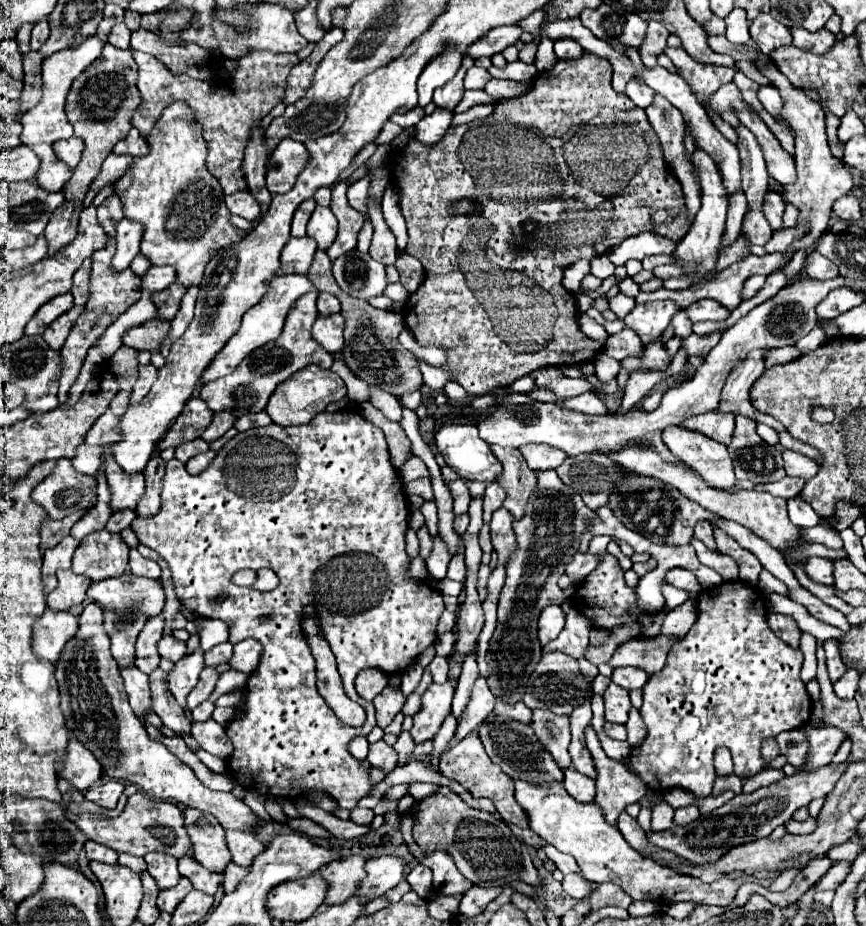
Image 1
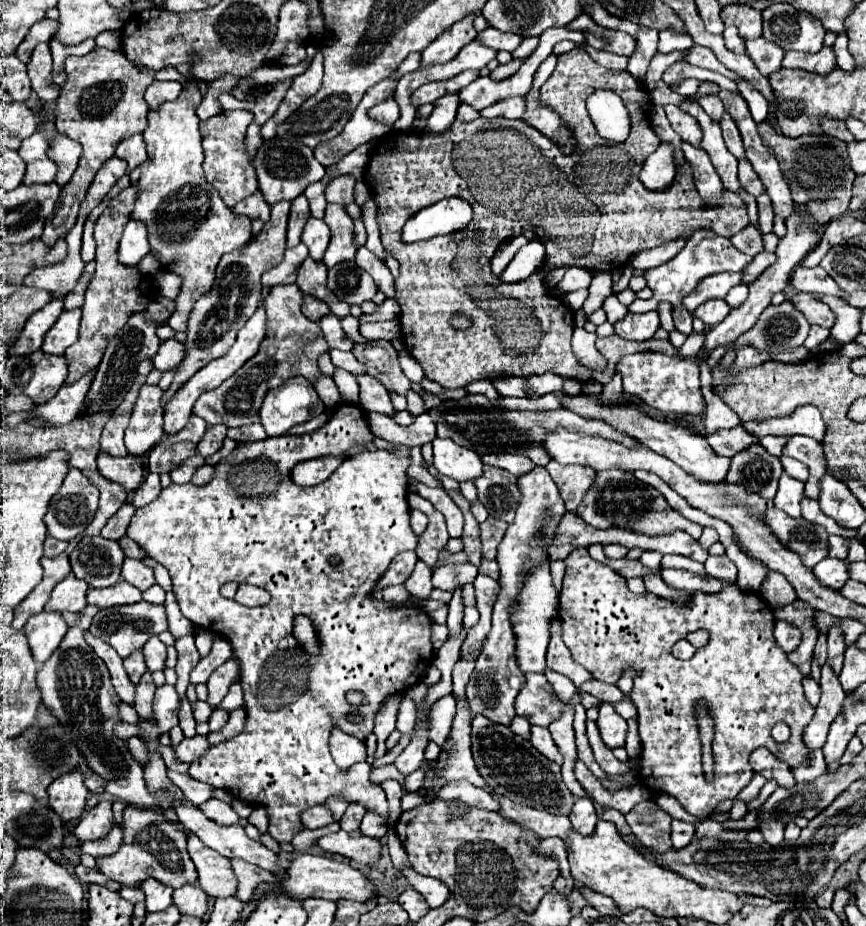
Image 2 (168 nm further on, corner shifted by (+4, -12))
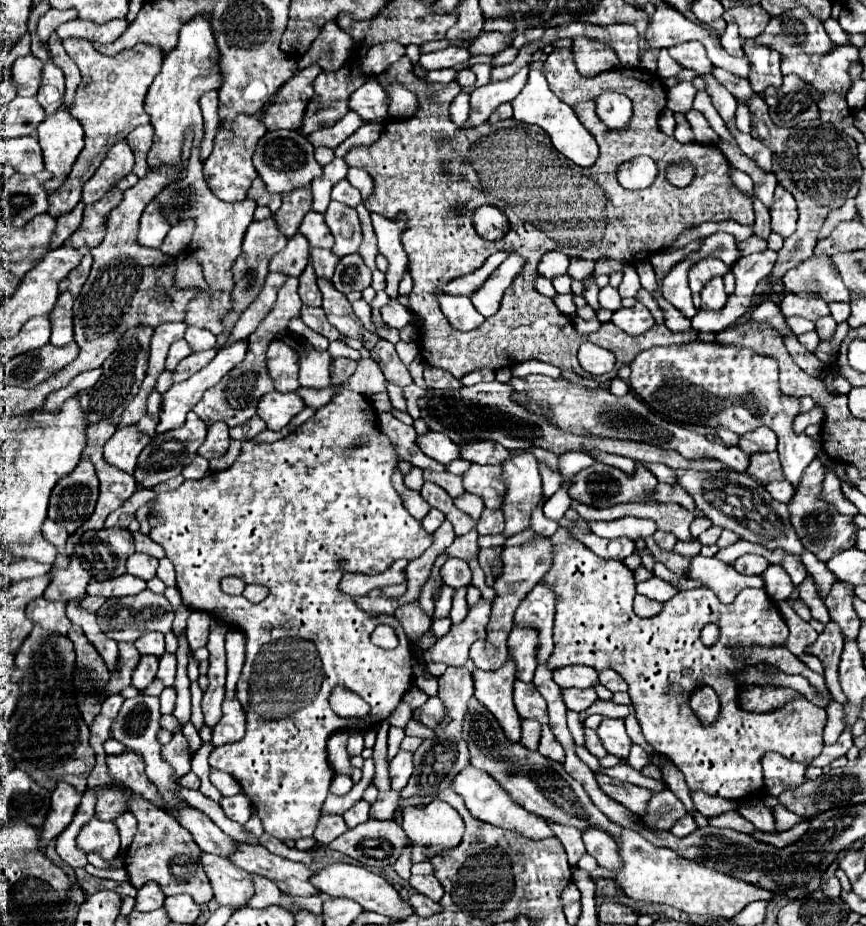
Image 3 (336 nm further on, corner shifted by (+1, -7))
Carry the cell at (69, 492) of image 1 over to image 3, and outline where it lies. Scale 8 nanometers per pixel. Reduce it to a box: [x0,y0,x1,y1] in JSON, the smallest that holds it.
[49,459,99,533]

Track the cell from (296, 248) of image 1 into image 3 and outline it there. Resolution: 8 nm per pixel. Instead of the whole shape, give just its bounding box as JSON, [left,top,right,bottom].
[269,233,309,277]

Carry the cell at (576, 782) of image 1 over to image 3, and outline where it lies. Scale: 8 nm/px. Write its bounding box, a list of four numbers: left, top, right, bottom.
[583,829,623,871]

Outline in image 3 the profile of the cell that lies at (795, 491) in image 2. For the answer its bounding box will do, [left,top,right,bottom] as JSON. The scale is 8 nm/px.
[629,341,821,487]

